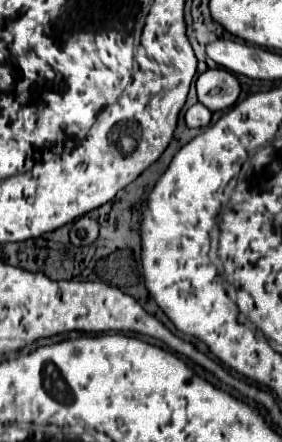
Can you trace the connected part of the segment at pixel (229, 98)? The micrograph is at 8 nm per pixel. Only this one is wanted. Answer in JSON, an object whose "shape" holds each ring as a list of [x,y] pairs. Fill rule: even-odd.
{"shape":[[[223,68],[207,70],[197,78],[199,102],[207,106],[211,112],[231,108],[237,102],[239,92],[241,88],[237,78]]]}

